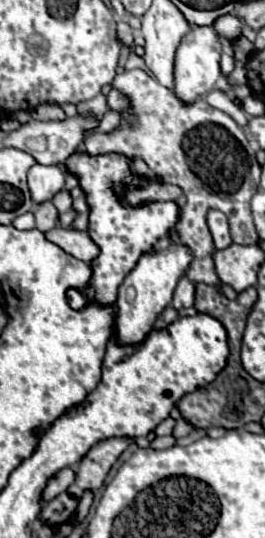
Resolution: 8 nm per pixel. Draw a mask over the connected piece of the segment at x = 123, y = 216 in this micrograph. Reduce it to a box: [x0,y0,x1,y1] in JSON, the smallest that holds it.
[66,153,178,309]

